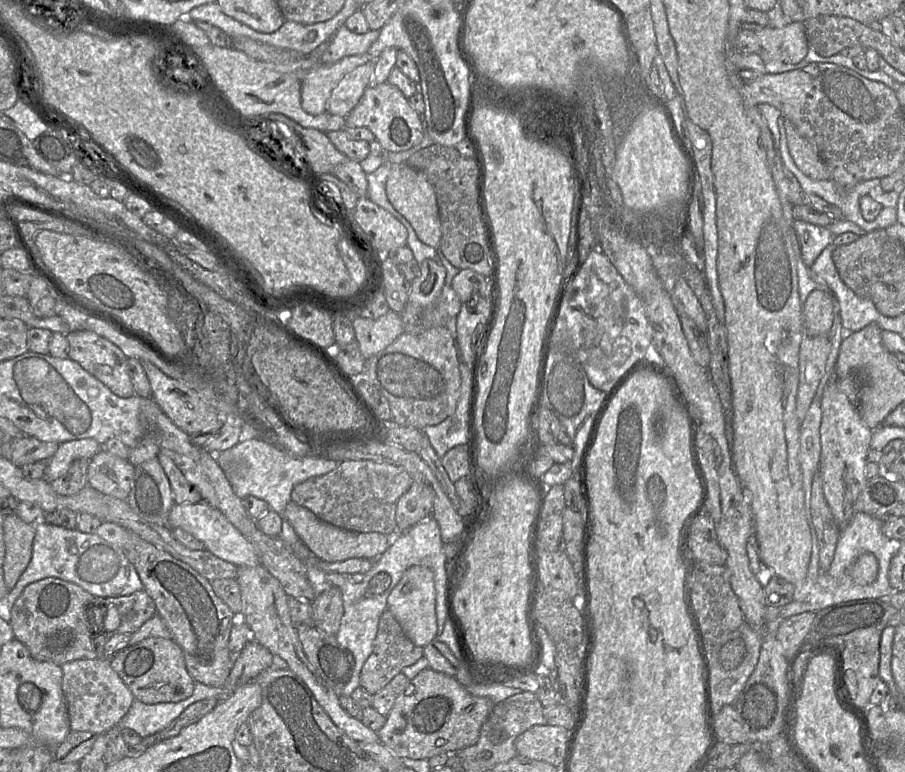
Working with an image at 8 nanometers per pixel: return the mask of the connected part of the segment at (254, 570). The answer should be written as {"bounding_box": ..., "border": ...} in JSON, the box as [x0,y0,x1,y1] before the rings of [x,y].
{"bounding_box":[236,564,380,743],"border":[[[261,564],[254,567],[239,567],[236,580],[240,586],[242,598],[242,609],[239,618],[250,627],[251,638],[285,660],[288,668],[308,686],[316,701],[325,710],[332,722],[350,739],[364,743],[380,742],[377,732],[366,727],[362,721],[350,716],[340,706],[339,696],[310,664],[298,638],[296,626],[291,621],[288,605],[289,595],[280,582]]]}

